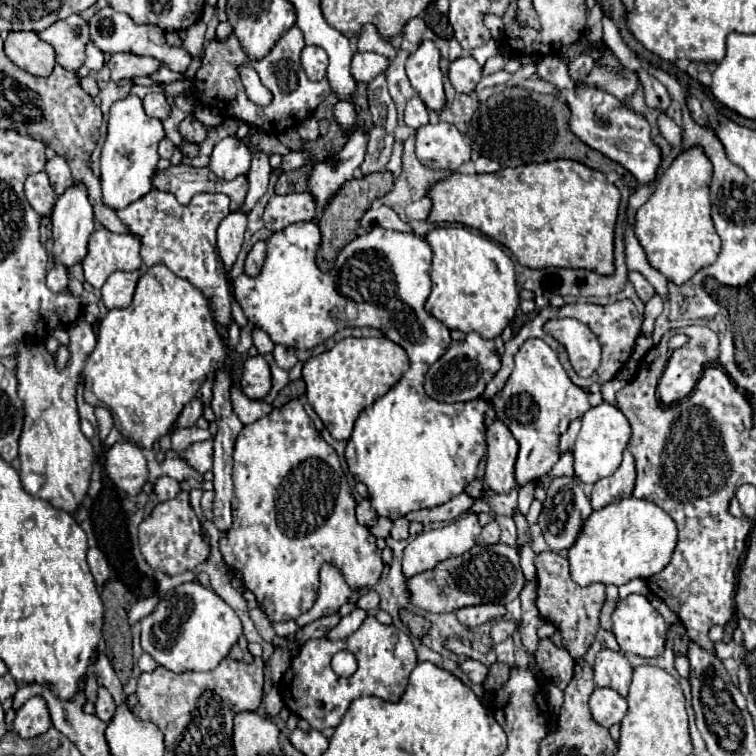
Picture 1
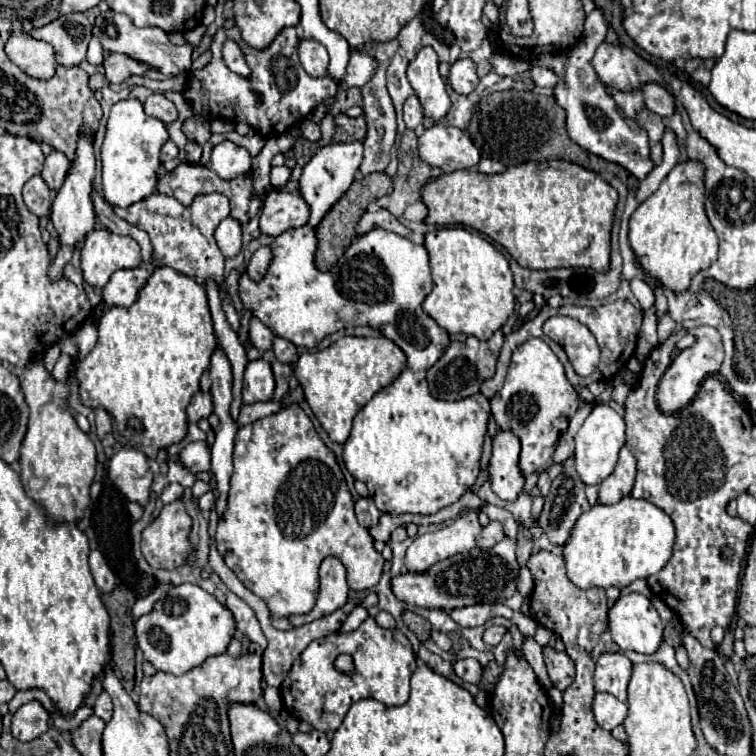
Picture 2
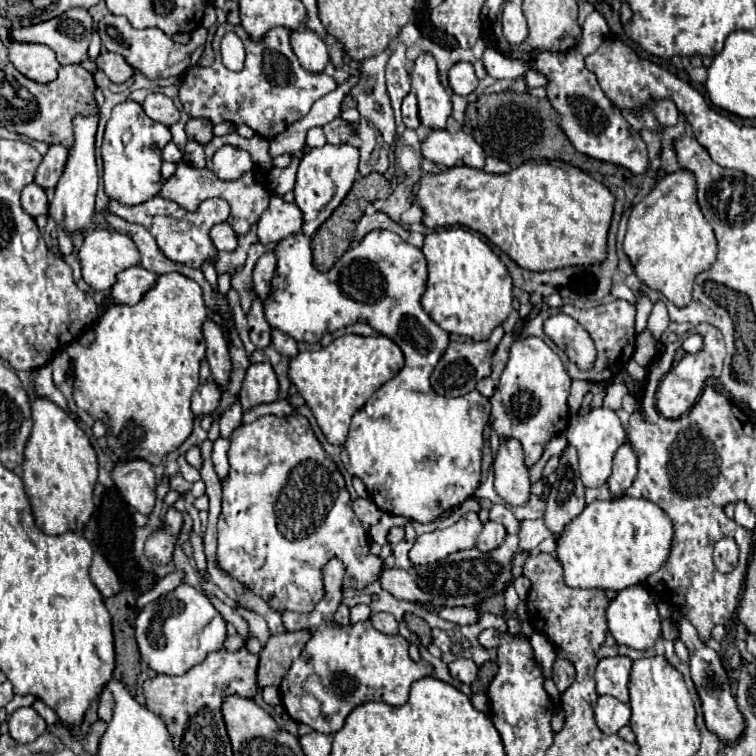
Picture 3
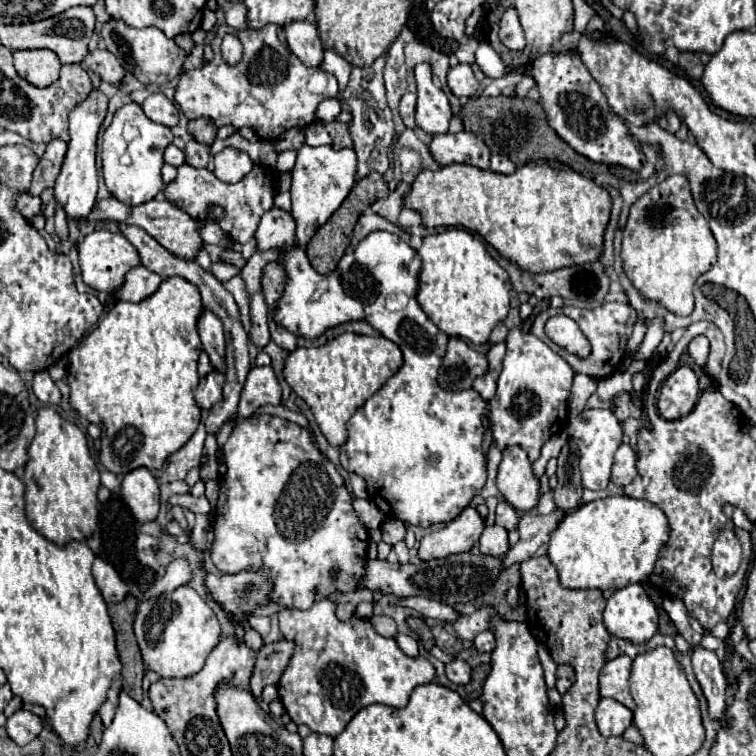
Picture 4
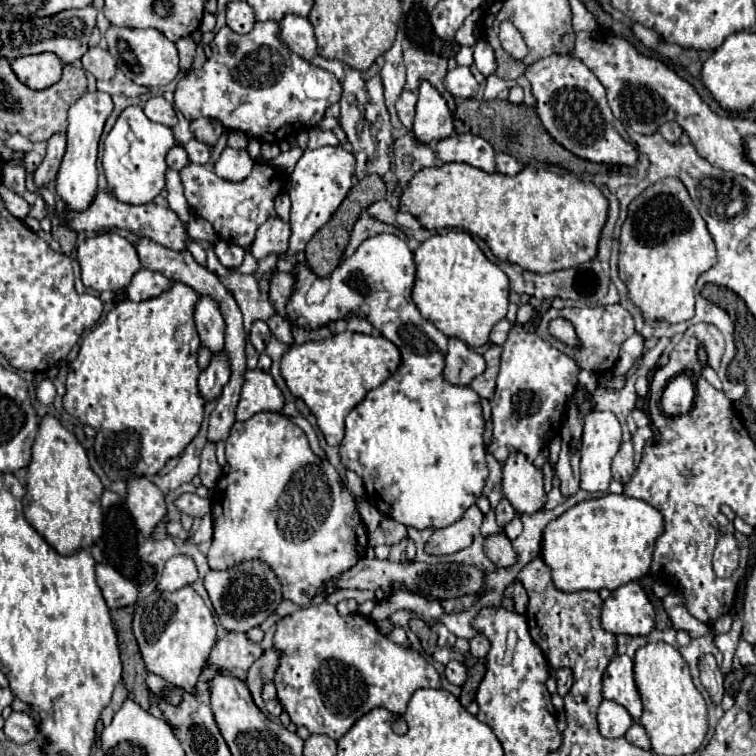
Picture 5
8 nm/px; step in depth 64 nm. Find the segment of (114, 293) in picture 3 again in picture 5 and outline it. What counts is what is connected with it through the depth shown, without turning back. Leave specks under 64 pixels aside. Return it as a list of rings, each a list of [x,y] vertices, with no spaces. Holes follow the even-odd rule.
[[[140,268],[134,276],[132,276],[132,282],[128,284],[126,288],[126,296],[128,300],[132,302],[142,302],[142,300],[148,300],[148,298],[154,298],[158,296],[160,292],[168,290],[170,288],[170,280],[158,272],[152,272],[152,270],[146,270],[146,268]]]

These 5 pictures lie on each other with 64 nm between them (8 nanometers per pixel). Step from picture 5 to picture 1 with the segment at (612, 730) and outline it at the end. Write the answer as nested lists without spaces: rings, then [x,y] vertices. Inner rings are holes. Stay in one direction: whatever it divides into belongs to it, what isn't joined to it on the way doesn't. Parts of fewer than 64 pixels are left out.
[[[596,688],[590,696],[590,712],[598,724],[610,728],[612,724],[620,724],[620,720],[626,716],[626,698],[614,688]]]

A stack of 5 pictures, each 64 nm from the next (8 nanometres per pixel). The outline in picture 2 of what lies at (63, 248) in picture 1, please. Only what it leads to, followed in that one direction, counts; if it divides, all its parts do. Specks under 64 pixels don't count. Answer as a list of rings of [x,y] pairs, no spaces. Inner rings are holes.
[[[82,136],[80,144],[78,144],[78,158],[72,164],[72,168],[70,168],[70,172],[66,176],[64,186],[56,194],[54,204],[52,204],[52,214],[50,214],[50,220],[52,220],[52,224],[56,228],[56,234],[58,234],[58,240],[64,246],[80,246],[84,242],[86,234],[94,230],[96,214],[94,214],[94,206],[92,206],[92,200],[90,200],[94,172],[96,172],[96,168],[94,168],[92,142]]]

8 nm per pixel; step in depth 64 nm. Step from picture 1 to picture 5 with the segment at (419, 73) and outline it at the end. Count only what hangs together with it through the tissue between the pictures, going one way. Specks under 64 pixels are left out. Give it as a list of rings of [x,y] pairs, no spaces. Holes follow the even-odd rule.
[[[420,78],[418,88],[418,104],[416,104],[416,118],[414,118],[414,136],[418,142],[438,142],[444,136],[450,136],[454,130],[452,112],[448,110],[446,100],[442,94],[424,78]]]

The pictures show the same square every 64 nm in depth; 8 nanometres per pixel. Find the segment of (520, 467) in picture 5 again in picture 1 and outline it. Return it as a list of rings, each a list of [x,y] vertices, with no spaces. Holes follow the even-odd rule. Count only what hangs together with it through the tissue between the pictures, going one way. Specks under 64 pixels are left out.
[[[494,418],[486,426],[486,442],[488,442],[488,454],[486,454],[484,484],[498,494],[514,490],[516,488],[514,462],[518,456],[518,444],[512,432],[506,428],[502,420]]]

